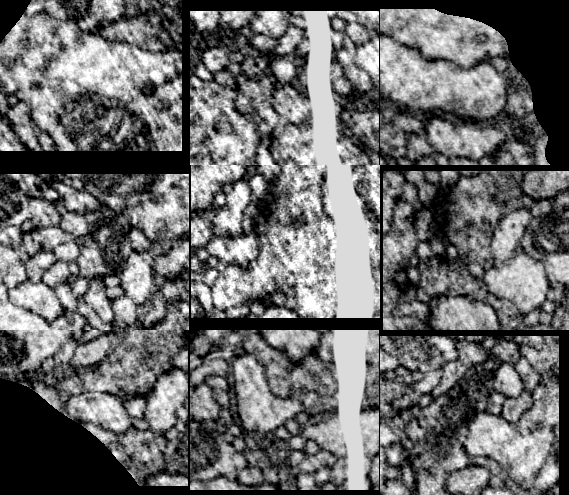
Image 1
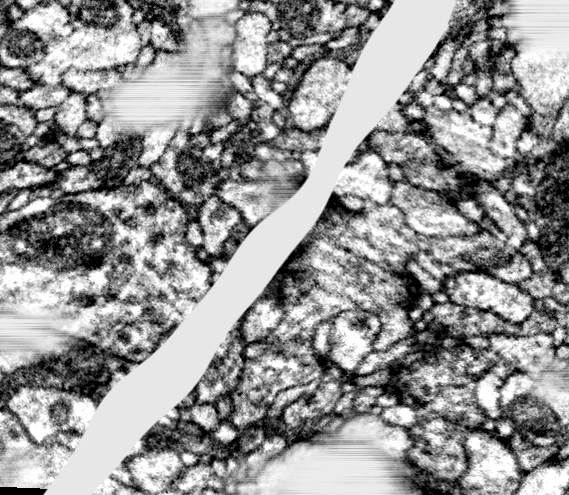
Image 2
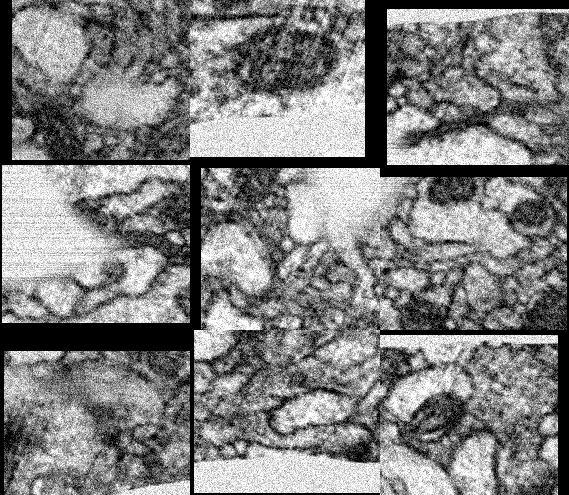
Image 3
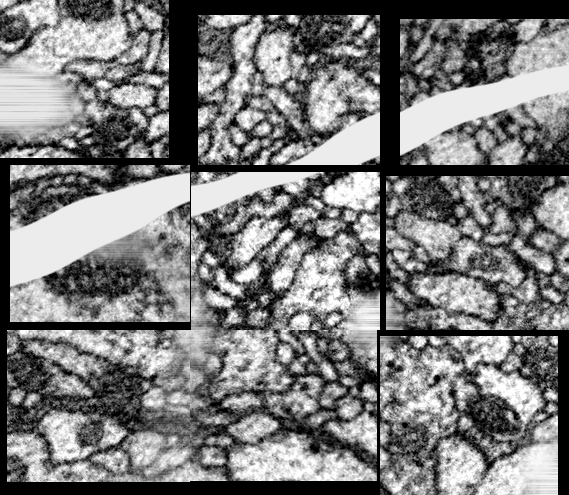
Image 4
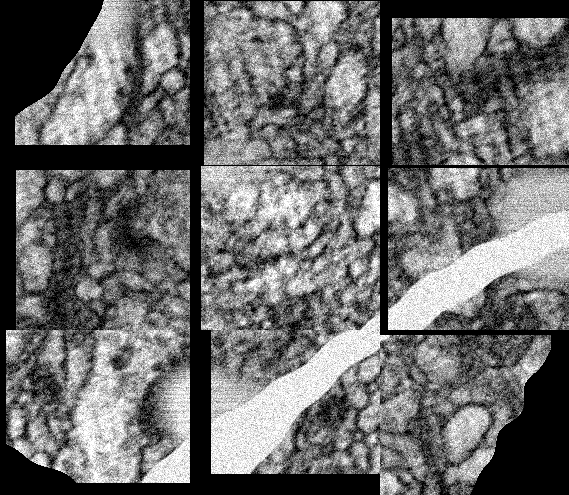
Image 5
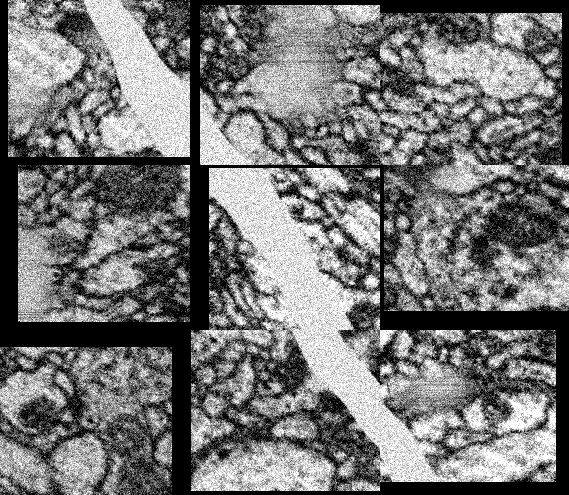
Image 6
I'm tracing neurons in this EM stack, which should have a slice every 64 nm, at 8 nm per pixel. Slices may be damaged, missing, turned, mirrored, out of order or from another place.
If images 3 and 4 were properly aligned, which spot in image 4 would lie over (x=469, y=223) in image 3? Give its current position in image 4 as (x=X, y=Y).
(x=71, y=40)

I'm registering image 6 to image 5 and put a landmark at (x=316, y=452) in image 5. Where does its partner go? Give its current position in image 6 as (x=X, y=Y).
(x=481, y=153)

